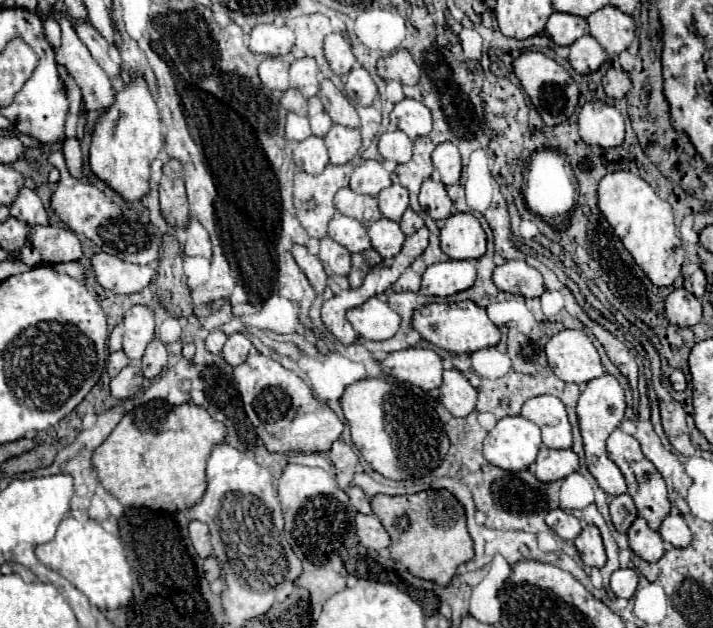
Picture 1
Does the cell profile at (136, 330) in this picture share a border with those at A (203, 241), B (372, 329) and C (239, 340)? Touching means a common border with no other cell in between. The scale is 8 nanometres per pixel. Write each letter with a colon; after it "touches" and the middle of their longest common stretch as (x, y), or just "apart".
A: apart
B: apart
C: apart

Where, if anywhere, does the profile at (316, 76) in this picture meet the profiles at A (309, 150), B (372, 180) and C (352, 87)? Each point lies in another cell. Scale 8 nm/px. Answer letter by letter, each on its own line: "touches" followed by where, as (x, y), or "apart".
A: apart
B: apart
C: apart

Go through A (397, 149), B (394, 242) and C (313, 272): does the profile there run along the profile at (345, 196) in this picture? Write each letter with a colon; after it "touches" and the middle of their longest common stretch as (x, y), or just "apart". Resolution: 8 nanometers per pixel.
A: apart
B: touches (374, 221)
C: apart

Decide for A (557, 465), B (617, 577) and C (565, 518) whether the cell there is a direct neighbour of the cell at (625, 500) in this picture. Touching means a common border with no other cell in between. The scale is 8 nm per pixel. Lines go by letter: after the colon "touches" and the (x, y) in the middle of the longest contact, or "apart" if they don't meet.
A: apart
B: apart
C: apart

